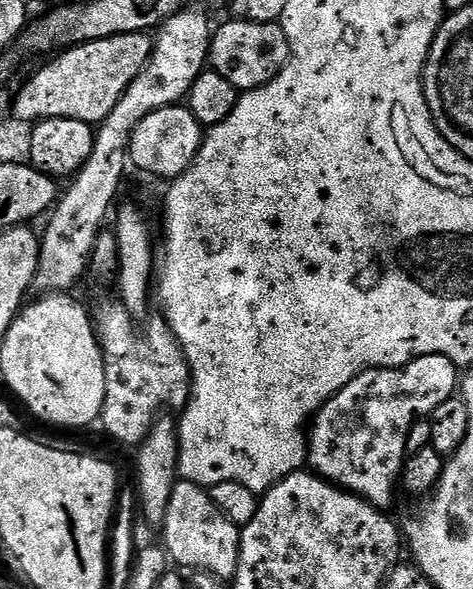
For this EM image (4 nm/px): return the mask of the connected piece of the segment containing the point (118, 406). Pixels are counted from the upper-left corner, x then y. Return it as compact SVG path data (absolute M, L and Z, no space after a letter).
M118 300L103 302L93 310L93 325L99 346L103 350L105 364L105 400L101 415L103 430L113 441L120 442L123 446L138 448L151 435L155 423L160 421L159 409L162 406L172 406L176 412L187 409L187 401L191 399L191 369L187 364L187 358L183 355L183 349L179 347L175 333L168 328L162 316L152 317L146 323L147 331L142 334L139 331L142 329L135 319L129 316L123 303Z

